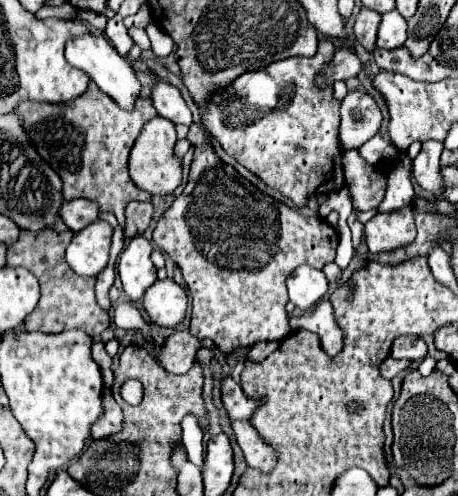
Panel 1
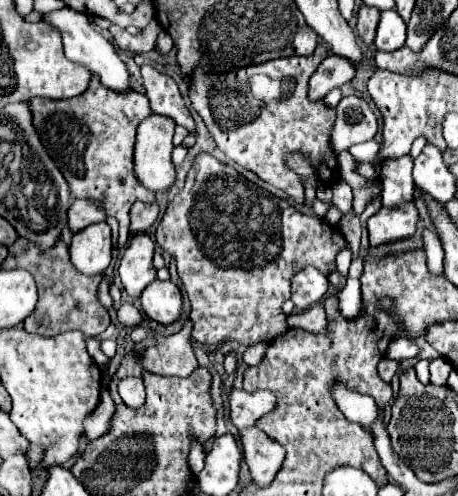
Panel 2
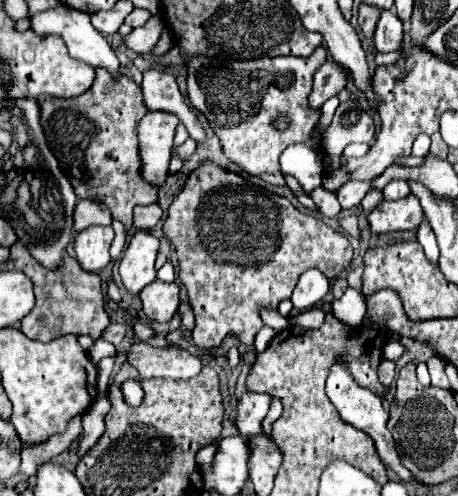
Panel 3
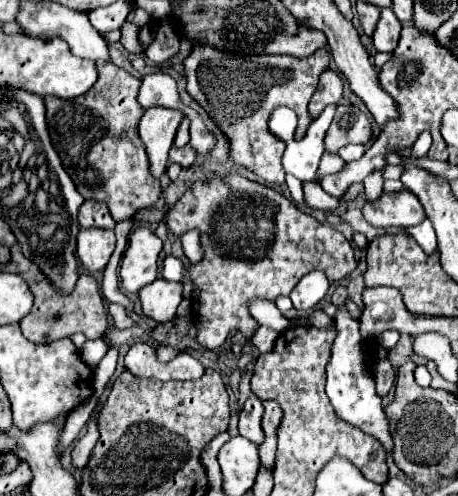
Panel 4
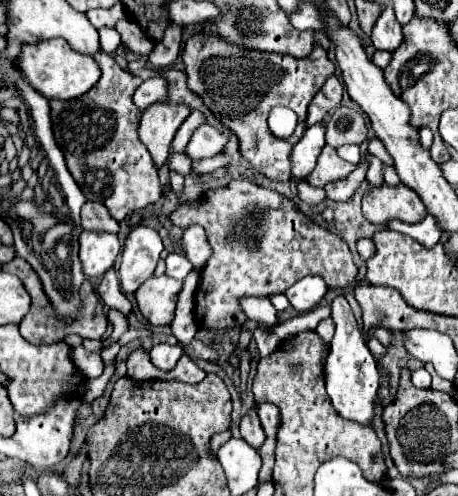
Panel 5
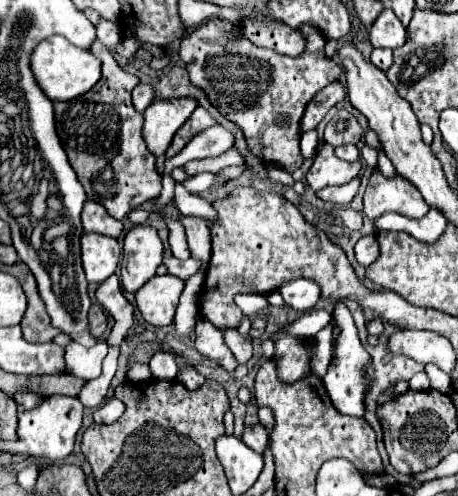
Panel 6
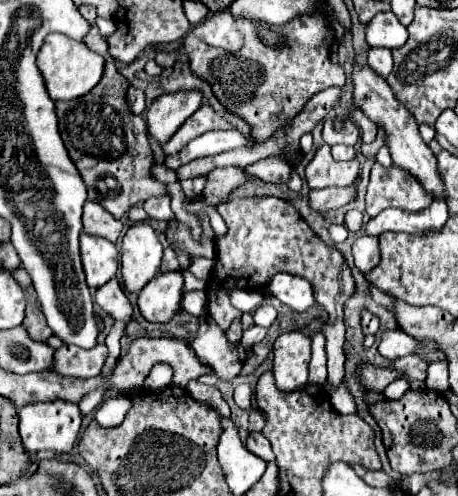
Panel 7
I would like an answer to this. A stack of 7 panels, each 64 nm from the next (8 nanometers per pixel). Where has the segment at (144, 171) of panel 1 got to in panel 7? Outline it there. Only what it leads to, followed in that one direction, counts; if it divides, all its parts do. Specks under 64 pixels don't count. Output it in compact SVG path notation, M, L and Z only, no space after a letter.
M174 92L156 98L146 110L148 136L156 140L160 146L166 144L174 132L200 108L202 94L200 92Z

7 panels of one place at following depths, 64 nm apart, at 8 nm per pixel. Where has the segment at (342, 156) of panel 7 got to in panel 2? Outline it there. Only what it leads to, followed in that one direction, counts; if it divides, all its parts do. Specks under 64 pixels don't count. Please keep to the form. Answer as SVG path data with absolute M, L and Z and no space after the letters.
M370 140L370 142L364 142L364 144L352 146L350 150L352 150L352 154L356 156L358 162L378 162L380 158L376 158L376 156L380 156L380 154L376 154L376 152L380 152L380 148L382 148L382 142Z

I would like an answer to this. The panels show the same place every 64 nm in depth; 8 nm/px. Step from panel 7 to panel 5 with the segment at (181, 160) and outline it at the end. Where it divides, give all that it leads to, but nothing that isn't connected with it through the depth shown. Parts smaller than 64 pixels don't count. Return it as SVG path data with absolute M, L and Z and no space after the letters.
M202 124L194 130L194 134L186 146L186 154L194 160L210 158L210 156L220 154L224 144L226 144L226 136L222 132L218 132L216 128L212 128L208 124Z

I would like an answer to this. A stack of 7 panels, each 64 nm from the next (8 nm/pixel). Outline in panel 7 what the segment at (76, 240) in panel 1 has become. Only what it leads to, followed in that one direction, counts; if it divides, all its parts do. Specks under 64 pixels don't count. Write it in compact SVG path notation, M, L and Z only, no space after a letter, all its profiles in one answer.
M82 234L80 252L82 252L84 272L86 272L86 282L90 288L100 288L110 278L116 276L120 250L114 242L106 240L102 236Z

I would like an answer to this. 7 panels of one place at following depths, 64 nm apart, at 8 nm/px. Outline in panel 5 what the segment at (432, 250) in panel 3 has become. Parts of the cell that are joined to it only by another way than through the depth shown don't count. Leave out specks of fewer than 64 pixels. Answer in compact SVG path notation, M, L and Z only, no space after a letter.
M426 216L422 222L418 224L404 224L400 220L394 220L392 224L388 224L390 230L402 232L412 236L416 242L420 242L424 248L432 248L438 240L440 240L440 228L436 228L436 222L432 220L432 216Z

